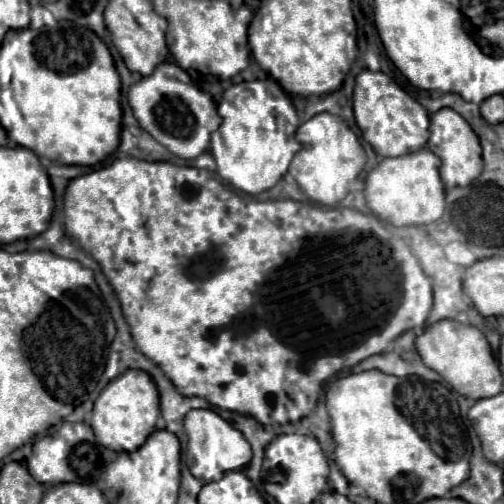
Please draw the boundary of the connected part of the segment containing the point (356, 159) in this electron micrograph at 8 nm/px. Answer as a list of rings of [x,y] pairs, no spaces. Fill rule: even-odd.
[[[321,112],[313,116],[311,120],[303,122],[295,132],[297,142],[309,146],[307,150],[301,150],[295,154],[289,174],[297,180],[301,192],[321,204],[321,206],[337,206],[349,192],[351,182],[357,178],[357,174],[365,166],[365,152],[359,144],[355,132],[347,126],[347,122],[339,116],[333,116],[329,112]]]

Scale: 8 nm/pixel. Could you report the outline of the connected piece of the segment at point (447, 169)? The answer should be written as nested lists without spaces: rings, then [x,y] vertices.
[[[441,108],[439,112],[431,114],[429,118],[429,142],[427,148],[441,158],[441,180],[445,184],[445,188],[453,188],[453,186],[469,186],[469,182],[473,182],[473,178],[477,178],[477,174],[481,174],[483,168],[483,160],[481,160],[481,144],[477,134],[471,130],[471,126],[451,108]]]

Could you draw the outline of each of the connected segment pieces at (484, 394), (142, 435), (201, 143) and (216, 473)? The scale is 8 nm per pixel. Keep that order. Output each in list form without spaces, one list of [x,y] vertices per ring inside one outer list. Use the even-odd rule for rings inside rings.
[[[439,320],[427,326],[415,338],[415,346],[425,366],[441,374],[465,398],[489,398],[497,396],[503,390],[503,376],[499,372],[499,364],[495,362],[491,346],[479,328],[465,326],[455,320]]]
[[[127,370],[125,374],[111,380],[95,400],[91,426],[101,446],[115,452],[131,452],[137,450],[145,442],[145,438],[155,430],[157,418],[159,418],[159,392],[151,376],[143,370]]]
[[[171,62],[159,64],[151,76],[135,82],[129,88],[127,100],[139,126],[147,130],[169,152],[185,160],[193,160],[201,152],[205,152],[209,148],[211,132],[215,132],[221,124],[221,116],[217,114],[217,106],[211,94],[199,90],[191,82],[187,72]]]
[[[189,410],[189,414],[185,416],[185,434],[189,438],[185,462],[191,474],[199,480],[221,480],[225,472],[237,470],[251,462],[251,446],[245,436],[213,410]]]

